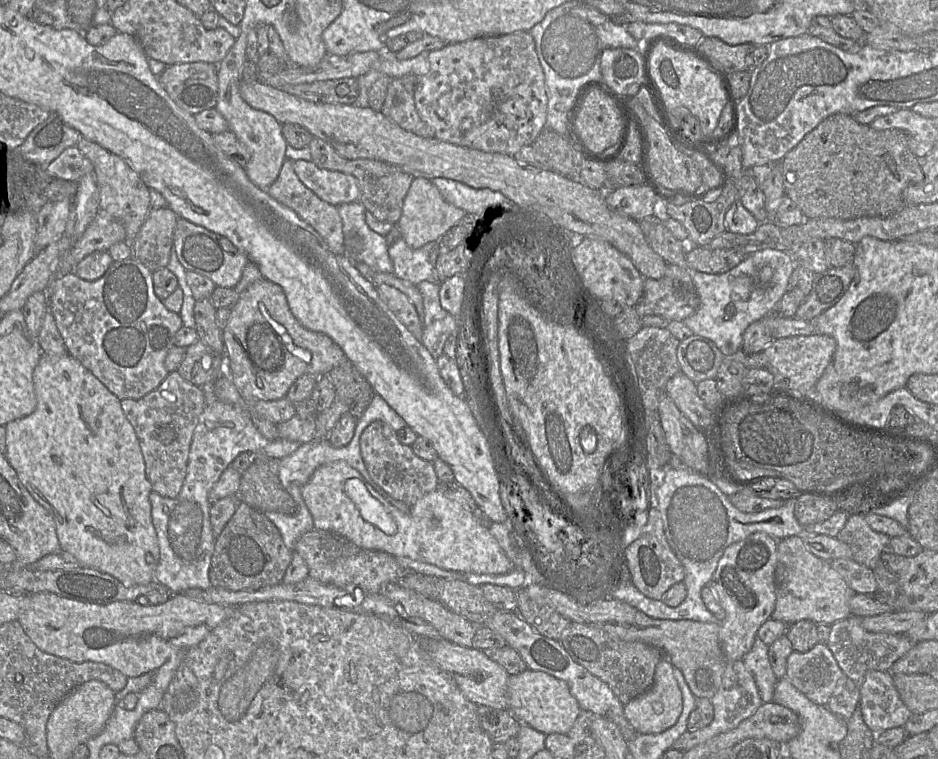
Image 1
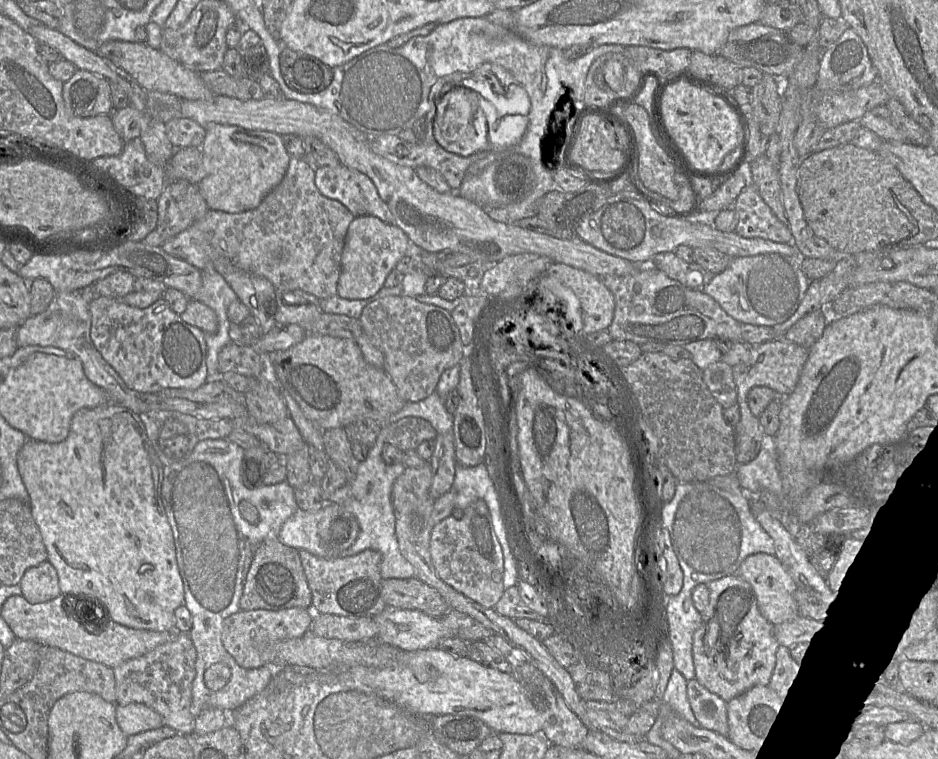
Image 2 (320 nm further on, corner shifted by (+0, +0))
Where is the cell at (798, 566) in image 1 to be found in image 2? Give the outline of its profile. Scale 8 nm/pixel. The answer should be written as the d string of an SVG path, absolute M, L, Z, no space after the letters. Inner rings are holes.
M755 553L748 556L740 565L736 575L751 585L761 615L772 625L781 624L798 615L797 605L793 597L797 585L774 555Z

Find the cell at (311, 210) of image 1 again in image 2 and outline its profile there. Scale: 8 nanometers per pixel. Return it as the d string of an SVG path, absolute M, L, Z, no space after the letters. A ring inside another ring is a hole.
M291 158L287 172L281 183L276 186L276 188L274 188L256 208L235 214L208 210L205 216L195 221L187 230L164 242L161 248L170 256L183 260L200 271L212 266L212 260L214 258L223 256L237 268L268 279L274 288L279 288L280 290L298 289L309 293L318 299L324 299L337 295L337 285L341 273L342 251L349 225L354 218L354 215L343 204L336 200L327 198L319 192L315 185L315 168L312 165L310 165L305 159Z

